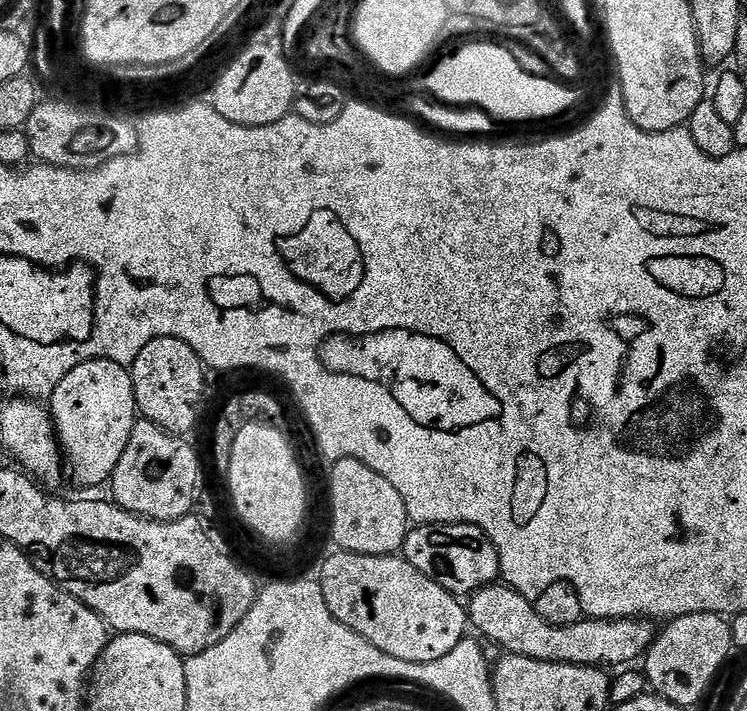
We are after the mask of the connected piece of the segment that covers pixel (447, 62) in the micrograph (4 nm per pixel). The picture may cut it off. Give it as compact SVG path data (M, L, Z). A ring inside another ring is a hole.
M488 42L462 45L457 52L450 53L445 60L438 61L427 75L429 88L432 88L437 95L444 96L445 100L482 104L486 108L492 108L492 112L496 112L496 116L548 116L548 112L556 112L556 108L564 108L561 103L562 94L555 86L532 84L532 76L520 71L512 56L498 48L491 48Z

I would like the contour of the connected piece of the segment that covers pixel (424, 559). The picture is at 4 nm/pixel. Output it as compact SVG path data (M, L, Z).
M421 524L413 527L402 555L419 572L426 574L426 578L438 582L457 598L471 597L501 579L499 550L490 537L473 524Z

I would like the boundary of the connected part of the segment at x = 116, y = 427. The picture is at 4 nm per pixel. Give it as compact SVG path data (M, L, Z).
M113 360L82 362L82 366L74 366L74 370L70 370L70 374L66 374L66 378L62 378L62 382L58 382L58 386L52 391L50 411L67 467L68 464L72 467L73 478L88 488L95 484L107 485L115 474L120 459L126 454L126 446L132 438L138 419L136 390L131 371Z

